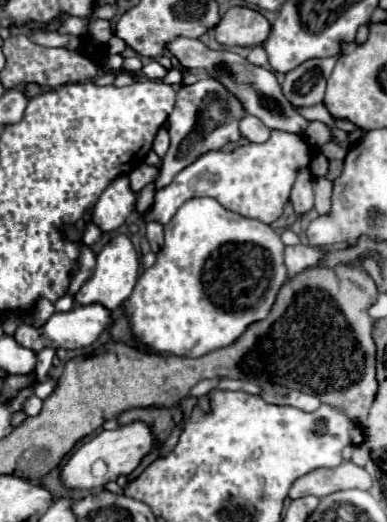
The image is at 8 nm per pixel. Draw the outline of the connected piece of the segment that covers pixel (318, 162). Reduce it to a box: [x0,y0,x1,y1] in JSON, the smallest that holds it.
[310,152,328,176]

